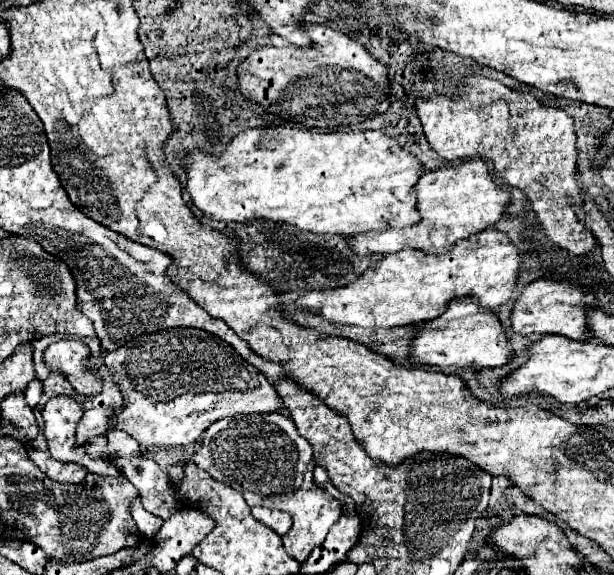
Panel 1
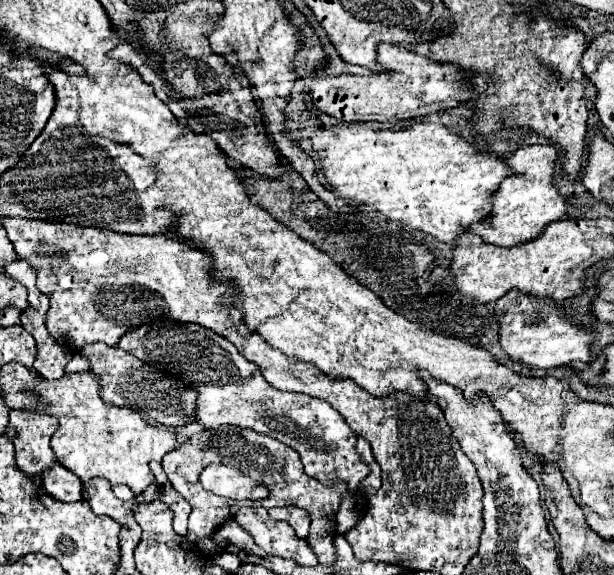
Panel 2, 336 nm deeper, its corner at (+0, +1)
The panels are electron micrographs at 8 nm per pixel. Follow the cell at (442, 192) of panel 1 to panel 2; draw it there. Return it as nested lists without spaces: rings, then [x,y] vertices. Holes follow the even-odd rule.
[[[548,144],[522,146],[514,154],[506,156],[504,162],[512,170],[512,174],[506,176],[498,186],[498,190],[490,196],[492,214],[480,222],[470,224],[466,230],[482,236],[482,240],[486,240],[488,244],[516,246],[520,242],[538,236],[546,224],[564,218],[568,210],[568,202],[552,186],[554,160],[556,160],[556,148]]]

